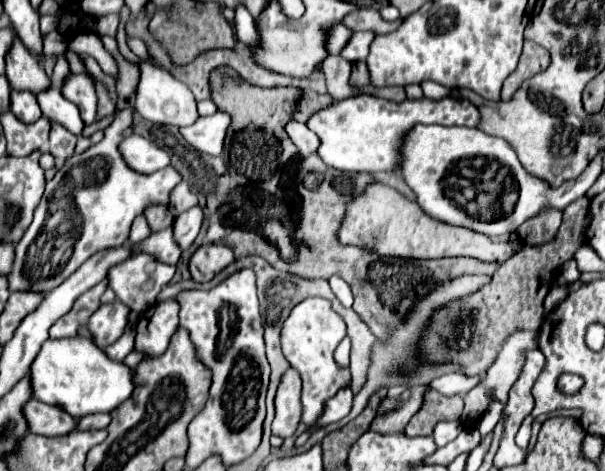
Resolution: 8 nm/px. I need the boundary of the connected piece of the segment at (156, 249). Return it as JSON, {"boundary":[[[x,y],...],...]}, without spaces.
{"boundary":[[[172,228],[152,232],[148,238],[144,238],[138,244],[130,244],[132,252],[144,252],[154,256],[158,262],[164,264],[176,264],[180,258],[180,248],[172,236]]]}

